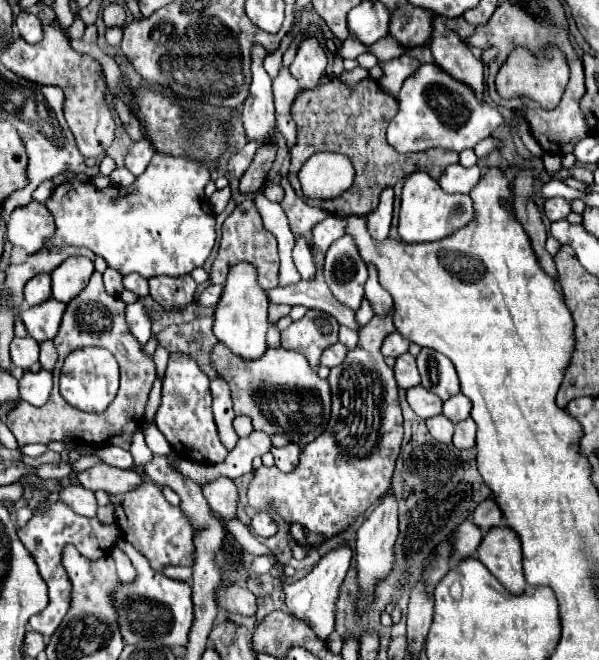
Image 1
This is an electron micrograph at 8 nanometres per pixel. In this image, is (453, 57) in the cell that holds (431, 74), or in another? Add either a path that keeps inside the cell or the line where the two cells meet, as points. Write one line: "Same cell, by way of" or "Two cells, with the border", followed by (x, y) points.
Two cells, with the border (434, 62), (448, 73), (450, 77), (467, 85), (474, 92), (474, 95), (483, 101)

